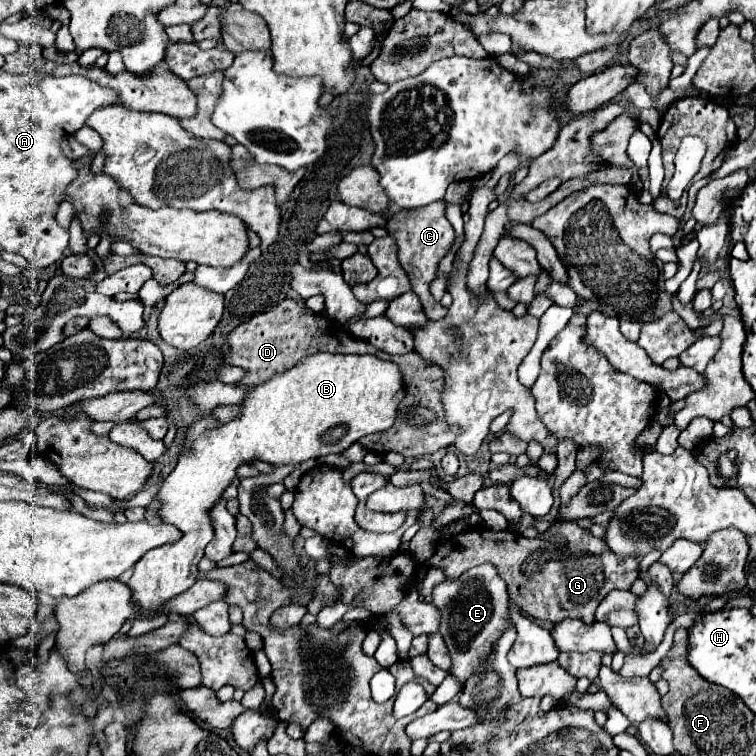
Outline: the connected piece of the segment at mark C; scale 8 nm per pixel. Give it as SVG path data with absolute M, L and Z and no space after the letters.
M434 202L434 204L428 204L424 208L402 210L402 212L398 212L398 216L392 216L386 222L388 234L398 244L398 260L400 260L404 272L410 276L412 292L418 294L418 298L422 302L422 308L424 308L424 314L430 320L440 320L440 318L446 316L446 308L432 298L428 286L436 278L438 262L446 256L446 252L450 250L450 246L452 246L452 242L456 238L450 222L444 216L444 210L446 210L446 204L444 202Z

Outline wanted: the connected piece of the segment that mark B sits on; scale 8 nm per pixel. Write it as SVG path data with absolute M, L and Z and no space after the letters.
M318 352L312 354L310 358L308 356L302 358L290 370L276 374L270 380L254 386L246 394L240 414L230 422L220 424L212 412L198 416L186 430L184 448L178 454L176 468L170 472L170 476L164 480L162 488L158 490L160 520L166 524L174 524L182 532L182 538L178 540L178 544L168 544L166 548L154 548L154 552L148 552L146 556L142 556L142 560L138 560L138 564L134 564L128 586L134 592L136 608L144 612L146 618L152 618L170 598L182 594L196 582L198 562L204 556L206 544L214 536L210 508L214 508L214 504L222 498L222 492L232 484L238 466L252 464L258 460L270 464L302 464L304 460L310 458L324 458L334 452L344 452L362 436L388 430L396 420L396 410L402 398L404 398L402 374L394 362L380 360L378 356L372 354L358 356L358 354Z

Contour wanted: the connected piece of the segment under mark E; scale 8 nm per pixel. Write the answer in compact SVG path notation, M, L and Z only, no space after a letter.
M482 564L464 572L458 580L444 580L434 588L432 596L434 604L442 610L440 634L450 650L450 674L464 684L474 674L478 664L490 656L494 640L498 640L498 636L502 636L502 632L506 632L512 624L506 582L498 576L492 564Z

